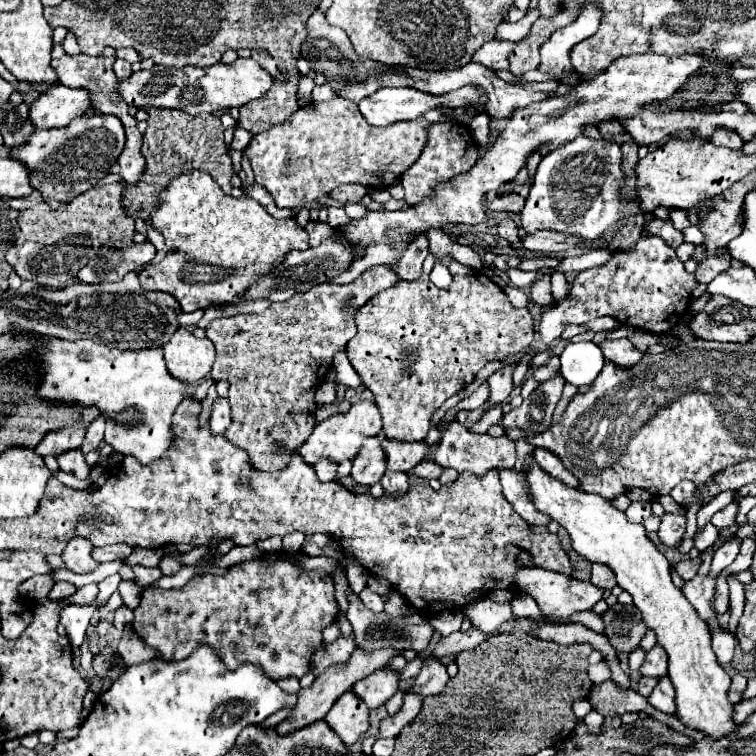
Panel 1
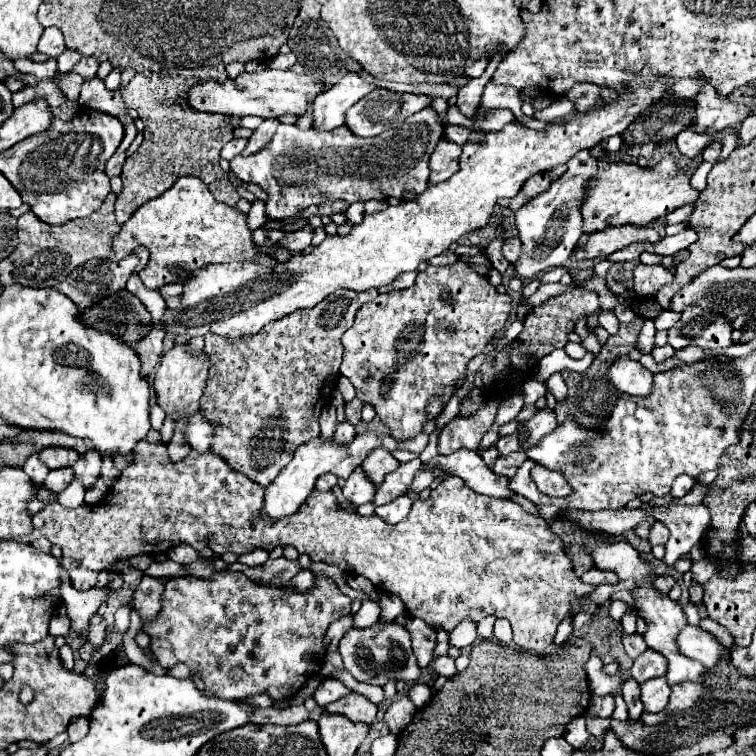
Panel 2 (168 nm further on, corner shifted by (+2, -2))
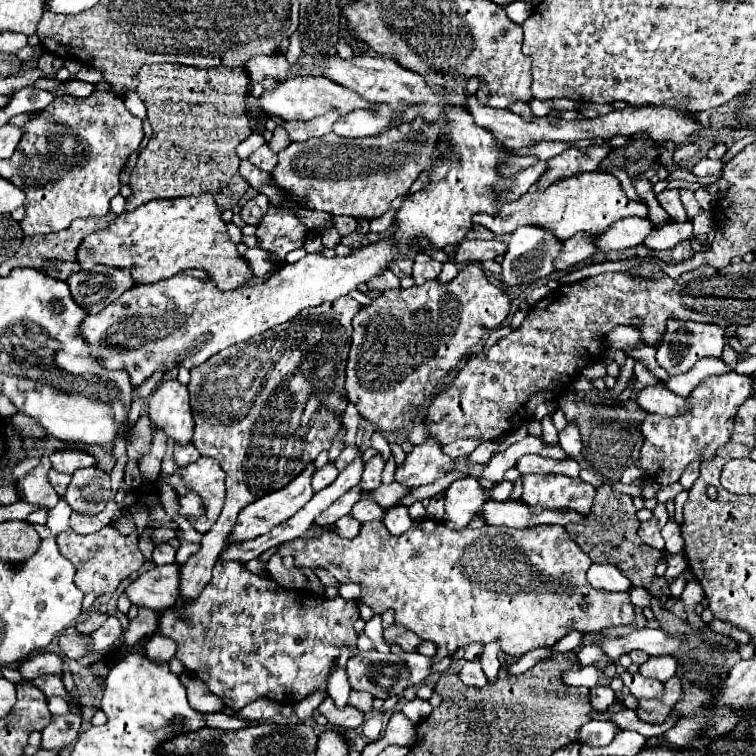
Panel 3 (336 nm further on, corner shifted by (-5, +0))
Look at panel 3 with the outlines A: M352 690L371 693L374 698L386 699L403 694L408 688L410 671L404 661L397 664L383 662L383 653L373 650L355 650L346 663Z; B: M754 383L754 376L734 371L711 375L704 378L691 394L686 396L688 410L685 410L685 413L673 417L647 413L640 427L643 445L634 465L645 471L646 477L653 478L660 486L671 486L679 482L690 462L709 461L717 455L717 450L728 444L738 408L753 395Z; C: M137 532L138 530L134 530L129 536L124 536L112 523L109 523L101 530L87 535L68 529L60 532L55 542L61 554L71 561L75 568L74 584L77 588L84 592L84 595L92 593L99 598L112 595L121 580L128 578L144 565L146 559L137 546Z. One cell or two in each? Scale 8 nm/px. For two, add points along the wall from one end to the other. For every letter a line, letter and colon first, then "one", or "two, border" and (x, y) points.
A: one
B: one
C: one

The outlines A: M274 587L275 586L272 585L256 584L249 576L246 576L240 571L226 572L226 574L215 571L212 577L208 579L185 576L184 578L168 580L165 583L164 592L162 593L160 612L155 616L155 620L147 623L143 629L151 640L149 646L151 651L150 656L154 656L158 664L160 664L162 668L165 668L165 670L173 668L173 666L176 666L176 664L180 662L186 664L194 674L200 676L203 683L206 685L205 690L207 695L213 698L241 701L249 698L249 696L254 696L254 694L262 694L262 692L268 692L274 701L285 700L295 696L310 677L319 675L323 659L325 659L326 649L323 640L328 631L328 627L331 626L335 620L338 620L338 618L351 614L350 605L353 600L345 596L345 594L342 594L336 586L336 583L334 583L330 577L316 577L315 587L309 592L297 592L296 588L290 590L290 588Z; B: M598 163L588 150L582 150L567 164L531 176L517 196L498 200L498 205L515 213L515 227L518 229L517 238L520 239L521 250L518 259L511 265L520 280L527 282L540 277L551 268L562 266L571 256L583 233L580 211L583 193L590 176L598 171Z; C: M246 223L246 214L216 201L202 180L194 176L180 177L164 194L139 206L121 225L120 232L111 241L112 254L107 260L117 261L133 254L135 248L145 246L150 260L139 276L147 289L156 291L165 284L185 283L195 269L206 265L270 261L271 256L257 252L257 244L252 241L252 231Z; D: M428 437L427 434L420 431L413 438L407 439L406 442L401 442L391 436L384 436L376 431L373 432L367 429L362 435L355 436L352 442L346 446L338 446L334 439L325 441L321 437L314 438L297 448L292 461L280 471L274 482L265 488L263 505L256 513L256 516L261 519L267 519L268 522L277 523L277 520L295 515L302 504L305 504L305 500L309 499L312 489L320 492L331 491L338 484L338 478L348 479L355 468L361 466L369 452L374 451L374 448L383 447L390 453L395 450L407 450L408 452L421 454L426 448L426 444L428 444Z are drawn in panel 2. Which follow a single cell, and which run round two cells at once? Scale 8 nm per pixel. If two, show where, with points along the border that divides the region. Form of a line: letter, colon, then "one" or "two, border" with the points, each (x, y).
A: one
B: two, border (565, 165), (564, 172), (547, 189), (529, 199), (514, 212)
C: one
D: two, border (338, 477), (330, 471), (322, 473), (315, 482), (315, 488)

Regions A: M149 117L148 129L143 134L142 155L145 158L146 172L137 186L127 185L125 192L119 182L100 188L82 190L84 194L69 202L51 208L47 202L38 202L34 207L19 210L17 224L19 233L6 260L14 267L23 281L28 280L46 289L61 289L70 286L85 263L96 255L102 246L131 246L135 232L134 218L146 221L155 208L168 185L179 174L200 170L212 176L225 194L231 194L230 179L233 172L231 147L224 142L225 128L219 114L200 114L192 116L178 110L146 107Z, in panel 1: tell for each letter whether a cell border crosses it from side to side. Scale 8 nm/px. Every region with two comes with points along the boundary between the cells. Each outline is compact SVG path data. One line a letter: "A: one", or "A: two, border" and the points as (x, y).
A: two, border (124, 192), (120, 203), (122, 208), (133, 219)

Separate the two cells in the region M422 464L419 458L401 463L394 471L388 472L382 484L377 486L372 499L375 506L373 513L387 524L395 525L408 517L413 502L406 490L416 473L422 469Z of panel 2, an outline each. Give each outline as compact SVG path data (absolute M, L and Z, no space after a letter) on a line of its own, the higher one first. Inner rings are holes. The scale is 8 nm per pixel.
M419 458L401 463L394 471L388 472L382 484L377 486L372 504L375 507L383 506L406 494L407 487L416 473L422 469L422 461Z
M407 494L395 498L389 504L375 507L374 514L382 518L387 524L395 525L408 517L413 502Z

